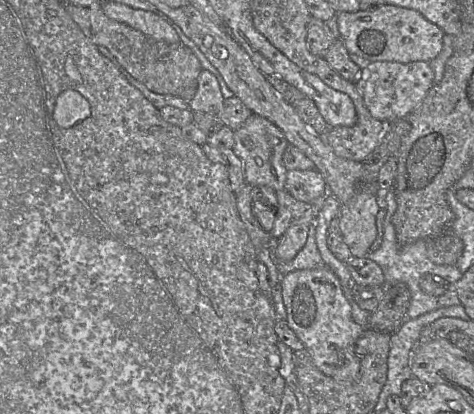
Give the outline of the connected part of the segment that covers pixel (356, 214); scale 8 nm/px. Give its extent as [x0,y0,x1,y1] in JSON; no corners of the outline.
[340,188,382,257]

